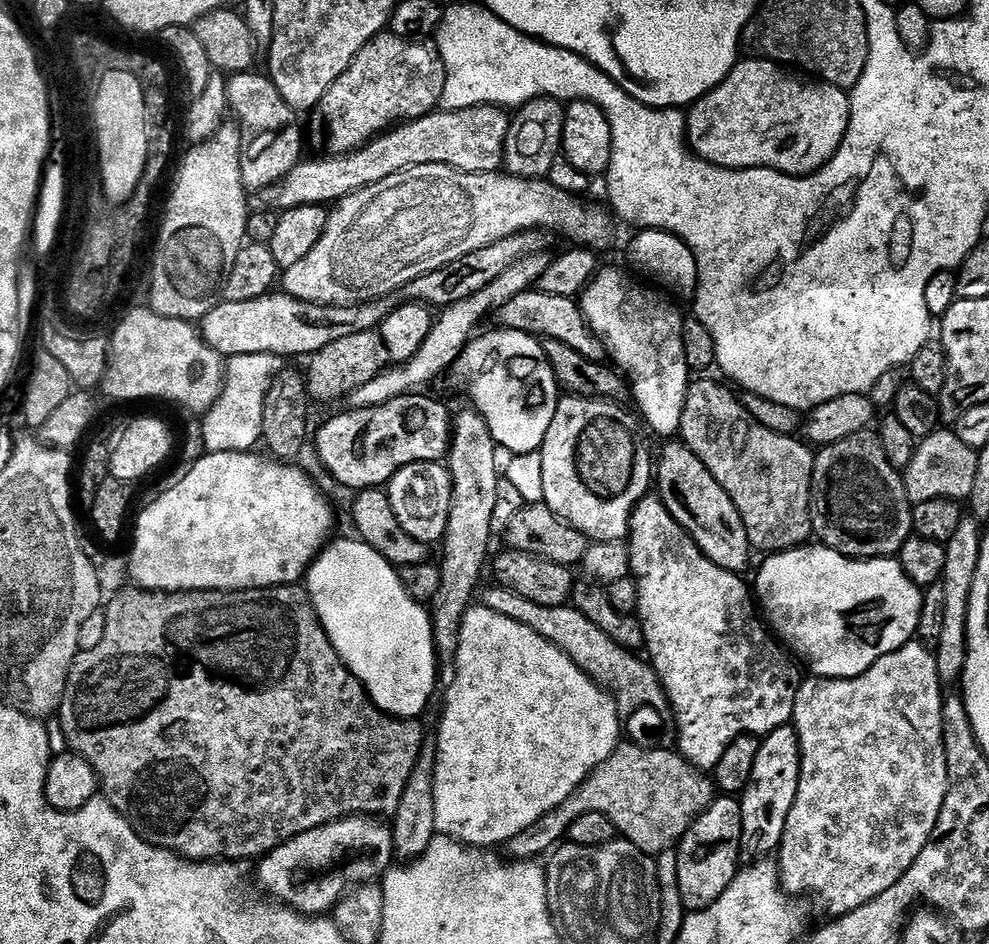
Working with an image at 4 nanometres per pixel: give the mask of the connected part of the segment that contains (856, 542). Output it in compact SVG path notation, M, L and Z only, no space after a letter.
M869 430L850 434L850 438L842 438L842 442L825 444L815 453L812 466L812 531L815 539L825 548L833 548L835 552L841 552L843 556L853 558L892 558L899 553L900 548L907 542L908 537L913 535L912 531L912 504L908 501L906 486L901 469L895 468L886 458L886 450L882 450L882 442L875 431Z

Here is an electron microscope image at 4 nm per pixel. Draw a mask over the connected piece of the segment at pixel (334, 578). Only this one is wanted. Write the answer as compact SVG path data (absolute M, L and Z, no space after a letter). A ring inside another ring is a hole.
M359 538L329 543L306 573L306 591L320 615L322 626L342 662L360 679L362 686L383 712L401 720L423 717L436 688L438 661L432 637L432 618L425 605L417 604L402 586L400 573L378 550Z

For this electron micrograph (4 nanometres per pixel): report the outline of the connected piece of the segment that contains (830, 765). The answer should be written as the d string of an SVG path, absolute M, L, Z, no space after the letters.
M924 642L903 644L898 650L894 650L882 658L878 658L878 662L874 662L874 666L870 666L870 670L866 670L854 678L831 680L826 676L813 675L811 679L805 679L801 683L800 689L798 690L798 698L794 702L794 714L791 718L791 723L794 725L798 738L800 739L800 781L798 782L798 794L794 798L794 806L790 806L790 818L786 818L786 830L782 834L782 842L778 849L778 857L780 856L778 867L780 869L780 879L785 885L793 884L796 888L814 888L832 903L832 908L836 911L833 913L843 914L845 912L853 912L858 906L862 906L866 902L878 898L878 894L886 894L886 890L890 890L890 886L894 886L894 882L898 882L906 874L906 870L910 870L910 866L914 866L918 854L922 854L922 850L928 845L931 835L934 834L936 823L938 822L938 814L942 814L942 802L948 793L948 763L946 762L946 741L944 741L946 739L946 733L944 731L944 702L946 692L940 682L940 675L938 674L938 666L936 665L933 649Z

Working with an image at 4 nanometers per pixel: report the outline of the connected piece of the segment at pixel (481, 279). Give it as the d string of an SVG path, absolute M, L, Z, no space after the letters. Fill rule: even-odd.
M533 230L531 232L520 232L518 235L511 235L510 238L500 239L482 250L472 251L436 271L430 271L426 275L416 276L412 280L405 281L399 285L398 290L388 294L378 300L366 302L360 306L344 306L338 308L336 304L318 305L311 304L305 300L297 300L295 297L285 292L271 292L262 298L250 299L247 302L219 301L215 307L210 309L203 319L199 321L198 331L201 338L209 347L214 349L221 357L227 358L238 354L266 353L278 358L283 356L304 356L309 357L316 353L323 346L328 346L331 341L337 341L349 334L369 332L377 329L381 321L385 320L394 309L400 308L408 303L422 303L432 308L445 308L457 304L458 301L465 300L475 293L480 293L488 288L490 282L520 260L522 257L531 256L535 252L541 251L547 244L543 233Z

